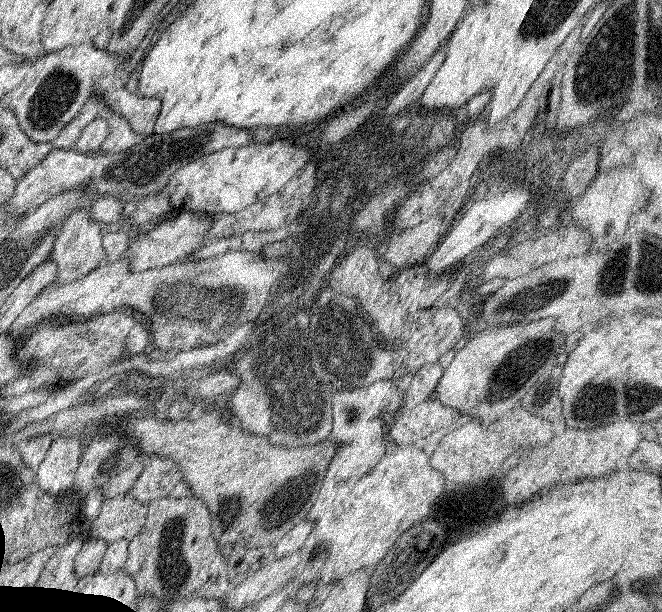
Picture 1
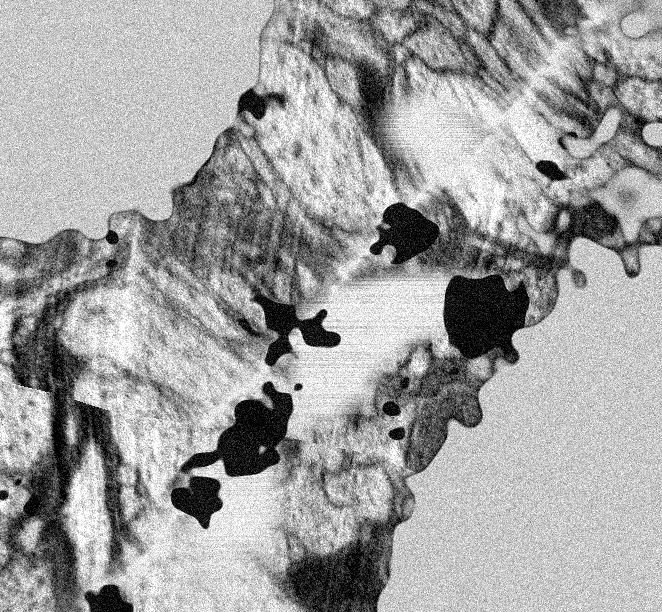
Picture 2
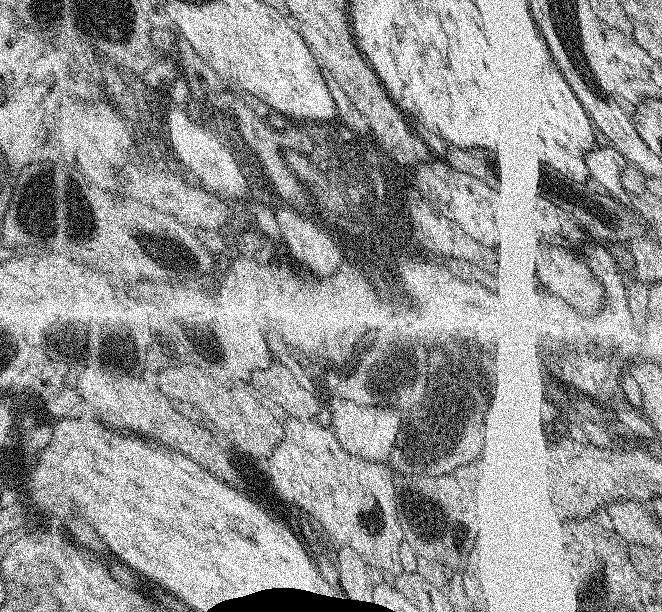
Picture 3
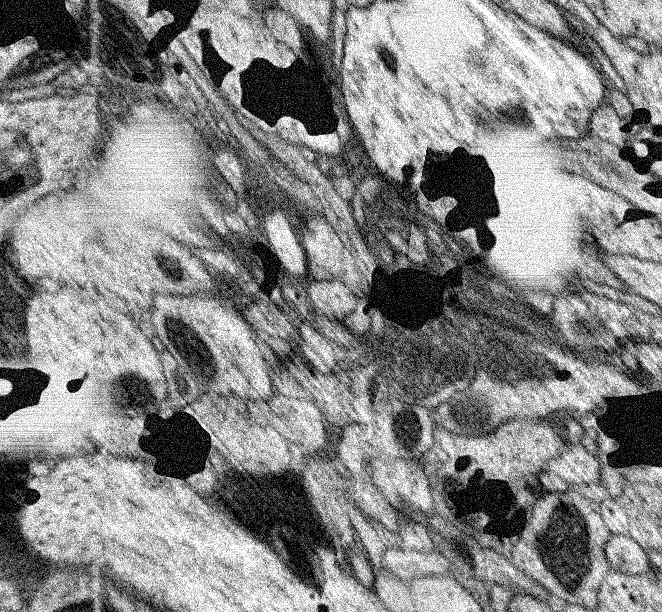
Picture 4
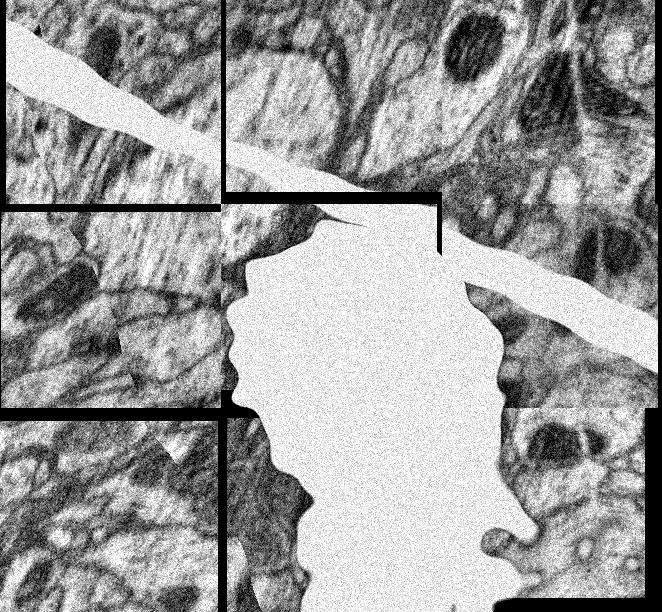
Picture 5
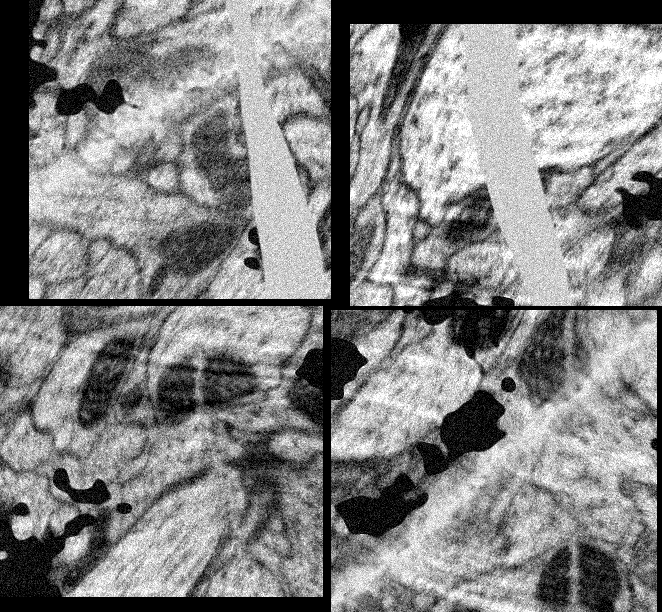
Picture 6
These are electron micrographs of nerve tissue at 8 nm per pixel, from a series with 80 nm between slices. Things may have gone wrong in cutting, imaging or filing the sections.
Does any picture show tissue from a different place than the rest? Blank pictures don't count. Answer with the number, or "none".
none

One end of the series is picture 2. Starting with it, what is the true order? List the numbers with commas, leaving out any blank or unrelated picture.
2, 4, 5, 1, 3, 6

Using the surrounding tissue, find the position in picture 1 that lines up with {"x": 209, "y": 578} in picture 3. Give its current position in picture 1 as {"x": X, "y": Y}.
{"x": 520, "y": 611}

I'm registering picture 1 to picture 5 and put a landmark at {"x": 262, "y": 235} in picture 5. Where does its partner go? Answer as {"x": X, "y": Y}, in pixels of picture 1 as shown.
{"x": 347, "y": 114}

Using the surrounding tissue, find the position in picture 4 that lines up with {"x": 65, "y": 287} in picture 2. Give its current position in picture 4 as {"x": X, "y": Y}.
{"x": 17, "y": 205}

